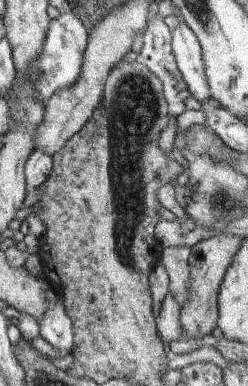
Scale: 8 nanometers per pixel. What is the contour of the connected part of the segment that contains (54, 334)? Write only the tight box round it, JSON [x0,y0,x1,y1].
[38,297,72,353]

